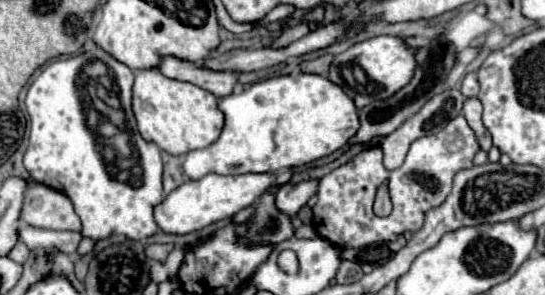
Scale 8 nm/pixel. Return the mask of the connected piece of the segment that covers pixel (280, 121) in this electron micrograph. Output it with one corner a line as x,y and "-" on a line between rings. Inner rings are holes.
317,74
277,76
249,84
241,94
219,100
219,110
225,114
221,136
207,148
185,154
181,170
189,180
199,180
209,172
247,174
309,166
341,150
359,130
357,108
349,96

